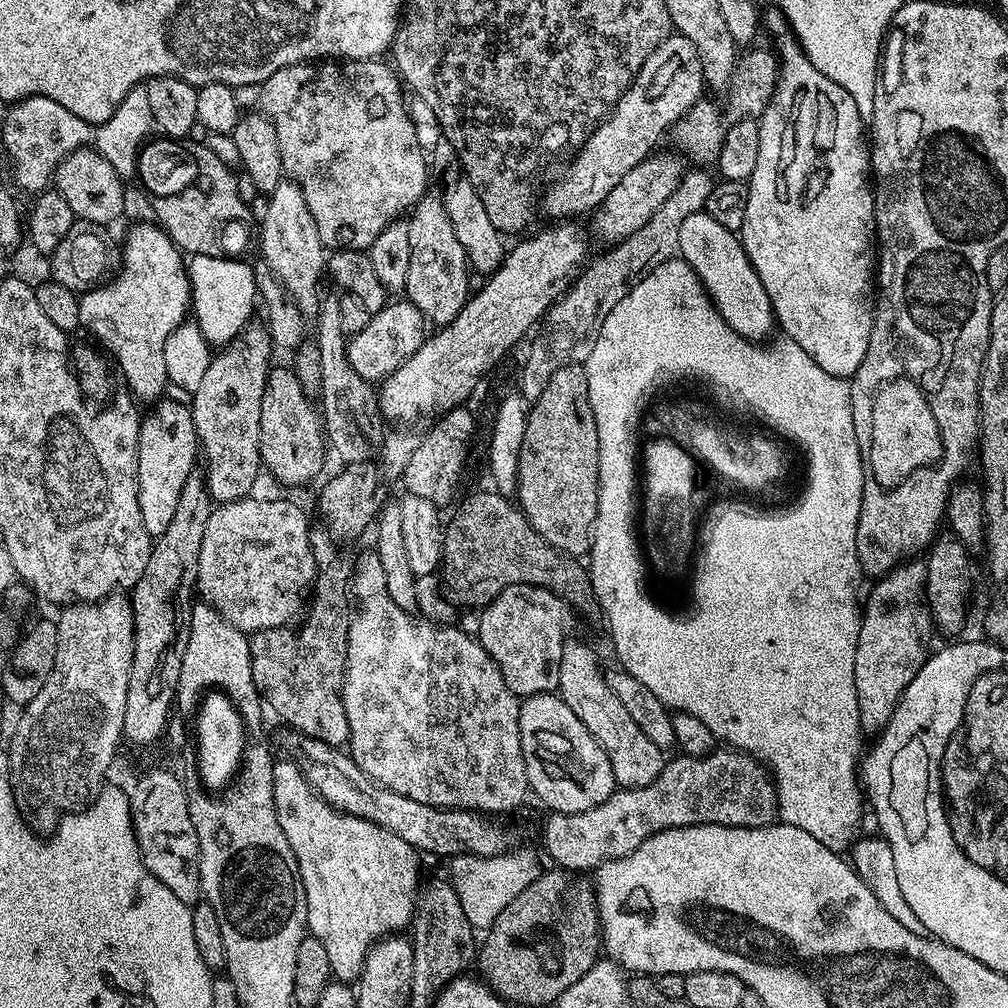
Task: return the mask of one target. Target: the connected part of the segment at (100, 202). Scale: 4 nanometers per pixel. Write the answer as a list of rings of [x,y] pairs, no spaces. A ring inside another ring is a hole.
[[[85,146],[78,149],[77,152],[71,154],[57,166],[54,173],[55,191],[62,194],[62,198],[66,198],[66,203],[70,206],[70,210],[76,216],[77,221],[85,224],[98,224],[101,226],[111,225],[111,220],[120,220],[124,215],[124,189],[125,181],[122,182],[121,173],[114,170],[114,166],[110,166],[110,162],[106,162],[106,158],[102,158],[102,154],[98,154],[96,149],[91,146]]]

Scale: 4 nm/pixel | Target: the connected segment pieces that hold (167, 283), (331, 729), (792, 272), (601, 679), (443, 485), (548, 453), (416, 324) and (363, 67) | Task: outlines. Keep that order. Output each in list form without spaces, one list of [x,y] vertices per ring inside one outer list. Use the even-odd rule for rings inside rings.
[[[132,224],[129,229],[128,237],[122,240],[122,271],[111,282],[80,296],[80,328],[89,328],[112,351],[111,359],[120,363],[120,372],[128,383],[127,391],[137,401],[156,402],[165,395],[164,388],[169,387],[164,361],[166,338],[170,338],[179,324],[185,323],[190,312],[188,269],[181,249],[167,231],[156,224]]]
[[[322,550],[316,552],[316,582],[314,585],[314,595],[310,600],[310,607],[307,609],[306,615],[303,617],[304,628],[300,628],[297,632],[291,632],[291,627],[271,628],[270,630],[262,630],[261,632],[251,633],[248,645],[250,646],[250,666],[254,670],[254,686],[260,692],[261,701],[269,709],[272,708],[289,724],[292,728],[297,728],[301,733],[301,737],[309,740],[317,740],[329,744],[331,748],[343,749],[348,743],[348,723],[346,722],[346,706],[344,705],[344,675],[346,674],[346,650],[348,649],[348,635],[350,634],[350,622],[354,615],[354,600],[350,595],[350,585],[352,582],[352,573],[354,571],[354,560],[350,555],[344,552],[328,552]]]
[[[778,10],[764,12],[762,28],[764,32],[768,31],[776,39],[774,52],[778,57],[778,79],[770,102],[764,107],[763,114],[758,118],[760,125],[758,130],[758,166],[754,166],[754,174],[746,182],[748,186],[746,222],[742,222],[742,230],[738,234],[740,243],[743,244],[762,286],[766,286],[766,294],[772,303],[772,315],[779,331],[781,328],[784,331],[781,333],[787,339],[798,342],[798,346],[802,346],[802,350],[806,350],[806,354],[810,354],[810,358],[814,358],[814,362],[818,362],[818,366],[822,366],[822,370],[826,370],[826,374],[851,378],[858,370],[858,366],[862,366],[862,358],[866,358],[866,346],[870,346],[870,330],[872,329],[874,311],[874,269],[878,264],[876,198],[874,184],[870,179],[870,144],[866,139],[866,124],[858,114],[858,106],[854,106],[854,98],[850,98],[850,94],[846,94],[846,90],[842,90],[842,86],[838,86],[836,82],[830,82],[830,78],[826,78],[814,66],[814,62],[810,62],[810,58],[806,58],[806,54],[800,50],[800,44],[792,35],[788,21],[784,19],[783,14]]]
[[[565,643],[560,659],[560,686],[558,695],[560,699],[582,718],[582,726],[594,734],[594,738],[606,750],[606,758],[610,758],[610,770],[614,770],[614,778],[621,788],[641,788],[650,786],[654,778],[664,769],[666,763],[665,753],[630,718],[626,706],[610,690],[605,669],[600,669],[596,656],[588,644]]]
[[[468,406],[451,408],[435,421],[432,430],[420,439],[420,444],[410,456],[402,477],[407,495],[424,498],[426,502],[445,506],[456,496],[460,488],[460,479],[464,476],[464,467],[468,464],[468,447],[472,444],[472,435],[476,432],[476,420]]]
[[[583,364],[562,366],[546,382],[546,390],[531,401],[526,422],[526,434],[522,438],[522,450],[518,460],[515,499],[528,519],[528,524],[551,548],[566,556],[584,558],[592,550],[592,527],[598,514],[598,426],[594,426],[594,410],[590,410],[590,394]]]
[[[396,298],[384,305],[382,310],[369,315],[362,330],[351,333],[346,340],[346,355],[350,366],[361,378],[369,382],[382,382],[402,362],[423,346],[426,339],[426,321],[421,312],[406,298]]]
[[[350,60],[347,62],[305,62],[279,68],[270,78],[264,81],[260,100],[264,103],[263,115],[274,126],[274,134],[278,134],[278,150],[282,154],[284,175],[291,183],[298,185],[302,190],[302,198],[306,198],[306,206],[310,208],[310,215],[314,218],[314,226],[318,226],[318,238],[324,243],[325,249],[358,250],[359,252],[371,248],[372,243],[388,224],[401,219],[411,213],[416,203],[429,191],[428,172],[430,165],[427,156],[418,146],[412,119],[408,116],[406,96],[400,93],[401,81],[397,73],[387,63],[375,60]]]

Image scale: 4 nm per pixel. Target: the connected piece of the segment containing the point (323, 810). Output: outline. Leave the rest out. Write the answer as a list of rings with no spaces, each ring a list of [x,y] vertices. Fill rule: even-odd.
[[[277,759],[273,768],[274,808],[282,834],[286,834],[290,850],[294,850],[294,858],[298,862],[306,894],[307,931],[318,938],[326,949],[333,977],[340,982],[355,981],[364,969],[364,958],[373,943],[387,934],[403,933],[411,925],[416,912],[416,897],[422,888],[421,853],[412,848],[410,842],[402,842],[398,834],[390,834],[390,830],[382,830],[382,826],[374,826],[374,822],[366,822],[332,808],[308,785],[299,763]]]

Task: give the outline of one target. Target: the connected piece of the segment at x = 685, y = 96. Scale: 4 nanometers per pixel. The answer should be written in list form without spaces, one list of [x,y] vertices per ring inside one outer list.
[[[679,34],[666,37],[654,54],[646,58],[636,81],[624,91],[616,107],[571,157],[572,165],[545,190],[544,196],[542,192],[543,211],[545,208],[553,216],[553,221],[564,222],[599,208],[606,194],[618,186],[628,171],[657,151],[656,143],[671,133],[672,127],[702,99],[705,92],[704,71],[698,50],[694,50],[694,42]]]

